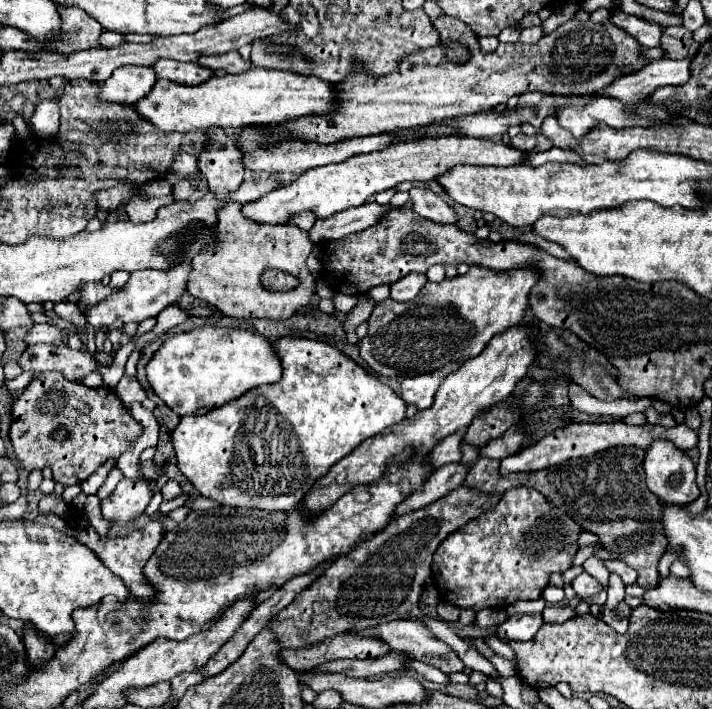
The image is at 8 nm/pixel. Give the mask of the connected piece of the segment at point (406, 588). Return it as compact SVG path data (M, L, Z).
M462 485L428 507L394 517L382 533L374 535L370 541L364 541L348 555L336 559L308 589L296 595L292 605L284 607L280 613L276 613L276 617L272 617L268 627L272 629L276 643L290 649L308 647L320 643L326 637L348 633L352 629L374 627L394 619L414 617L422 619L440 641L454 649L454 653L464 661L466 667L498 681L500 673L496 671L496 667L474 647L464 643L450 629L448 623L426 617L420 611L418 597L424 589L426 579L430 579L432 575L430 563L438 545L450 533L464 527L470 519L492 509L500 501L500 497L502 495L496 493L476 493L474 489L466 489L466 485Z

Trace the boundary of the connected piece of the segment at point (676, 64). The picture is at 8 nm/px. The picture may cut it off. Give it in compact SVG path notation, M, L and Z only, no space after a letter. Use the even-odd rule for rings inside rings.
M658 59L636 73L620 77L620 81L614 81L608 89L600 89L594 97L604 97L604 93L608 93L608 97L620 97L620 101L636 101L636 97L648 97L662 85L684 85L690 77L688 67L690 59Z

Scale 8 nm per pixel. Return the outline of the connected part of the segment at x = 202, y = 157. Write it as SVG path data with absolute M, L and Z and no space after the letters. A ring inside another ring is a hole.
M208 129L206 133L216 143L228 143L228 147L212 145L198 155L198 167L202 171L202 177L206 177L210 191L218 199L222 199L230 191L238 189L238 185L244 181L242 153L236 145L232 145L232 137L228 137L224 129Z

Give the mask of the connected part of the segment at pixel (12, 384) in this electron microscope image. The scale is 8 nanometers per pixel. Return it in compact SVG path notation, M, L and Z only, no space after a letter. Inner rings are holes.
M22 373L22 375L20 375L20 377L16 377L14 381L6 381L6 387L8 387L12 393L16 393L16 395L18 395L18 393L20 393L20 391L22 391L22 389L32 381L32 379L34 379L34 375L32 375L32 373Z

